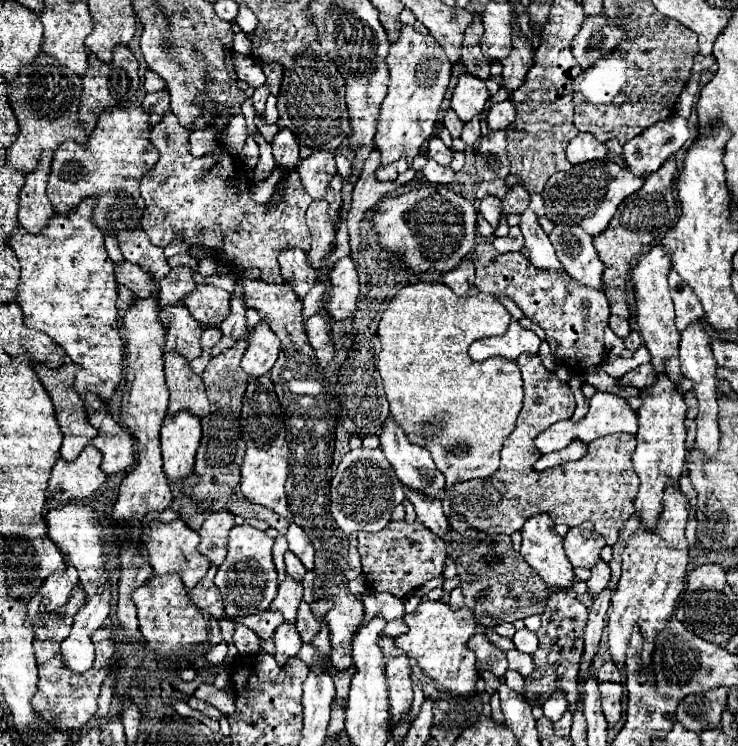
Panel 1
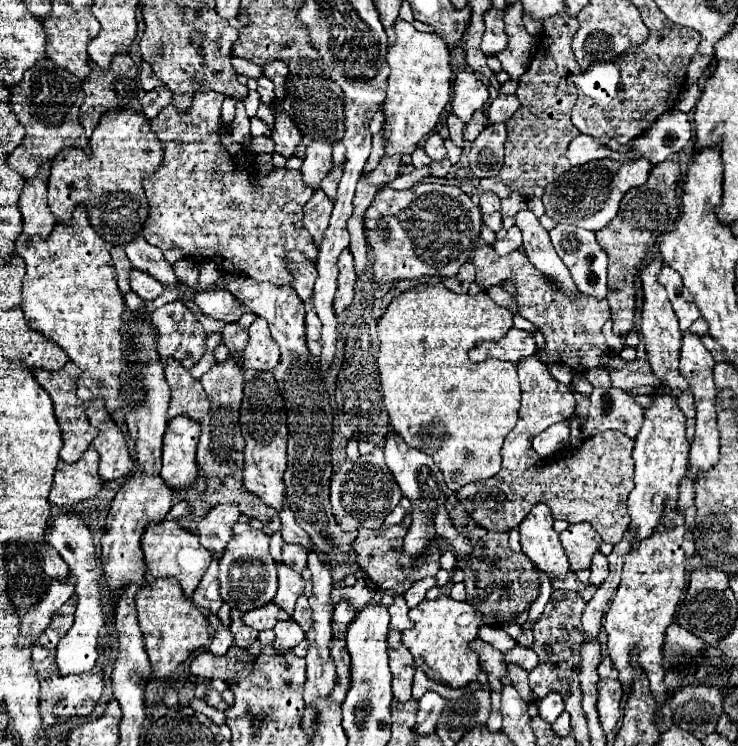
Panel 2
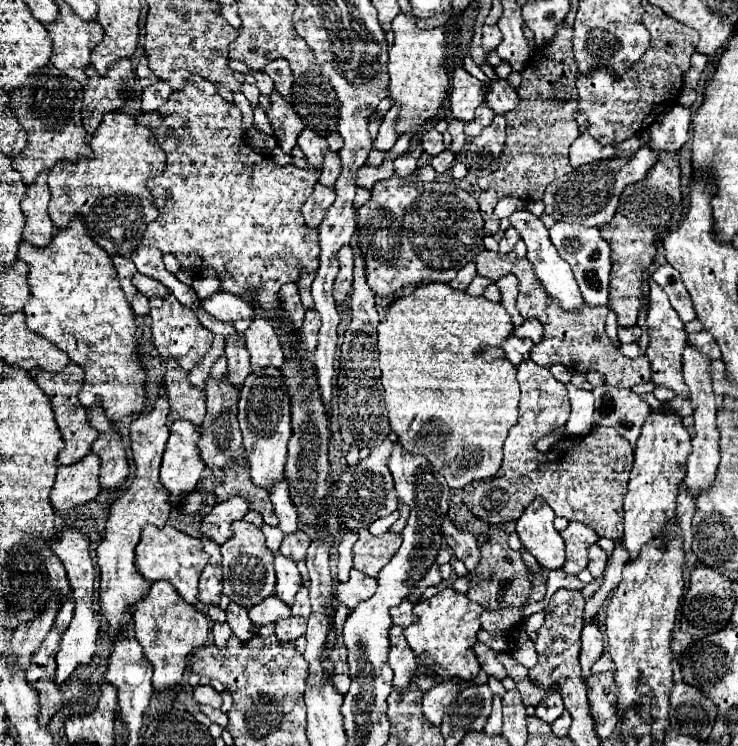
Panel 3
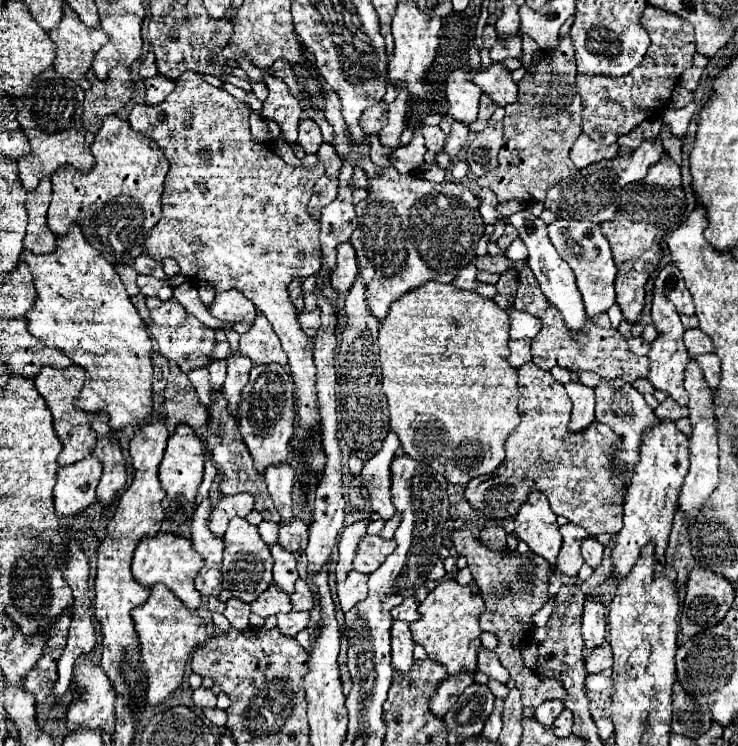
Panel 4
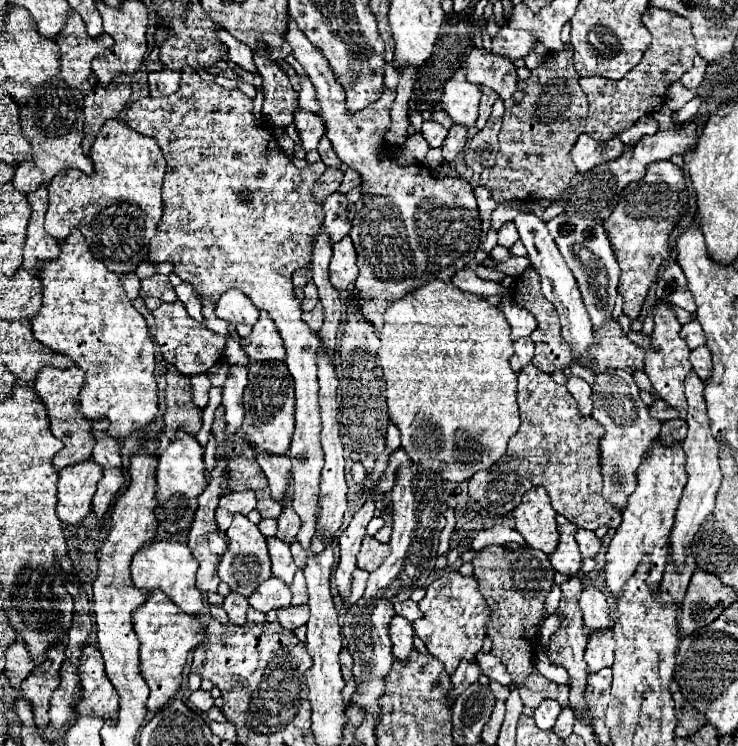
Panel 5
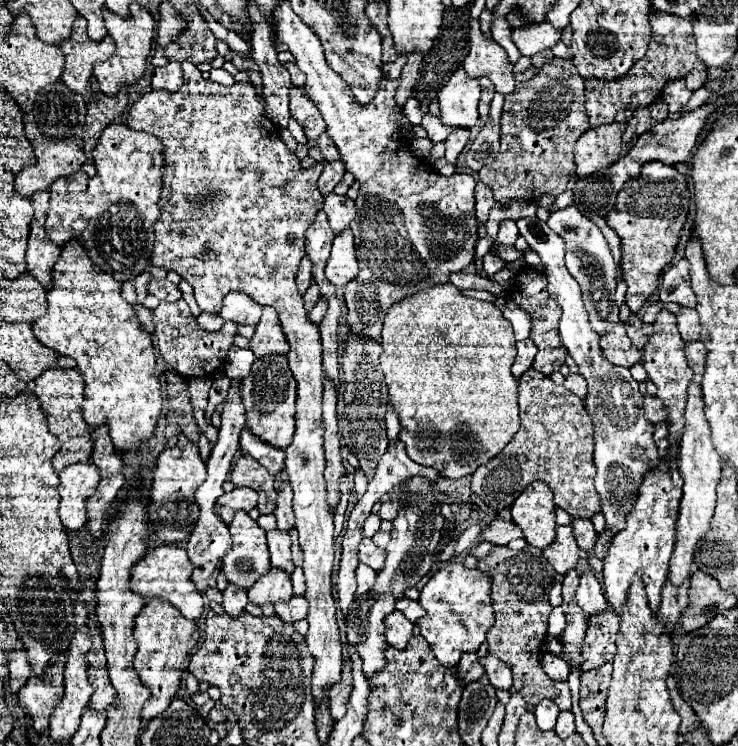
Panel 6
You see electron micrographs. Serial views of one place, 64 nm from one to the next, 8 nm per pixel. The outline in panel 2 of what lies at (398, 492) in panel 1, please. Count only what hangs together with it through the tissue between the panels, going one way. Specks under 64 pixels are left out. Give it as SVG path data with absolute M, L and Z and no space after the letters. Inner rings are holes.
M376 446L368 456L358 458L346 458L338 472L332 478L332 490L330 490L330 504L336 518L336 524L344 530L358 530L358 528L370 528L378 530L386 516L398 506L402 498L402 492L390 472L390 468L384 462L384 448Z

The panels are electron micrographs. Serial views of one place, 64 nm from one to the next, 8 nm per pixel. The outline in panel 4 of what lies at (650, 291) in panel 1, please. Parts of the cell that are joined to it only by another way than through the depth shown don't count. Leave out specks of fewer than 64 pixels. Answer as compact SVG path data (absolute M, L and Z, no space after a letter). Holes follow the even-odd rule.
M654 290L652 326L656 328L658 336L650 344L650 352L648 352L648 358L650 358L650 376L648 376L648 380L652 382L652 386L656 390L666 392L670 398L680 402L680 406L688 406L688 392L684 390L684 368L688 364L690 354L688 354L688 350L686 350L686 346L682 342L682 336L684 336L686 330L684 330L684 326L680 322L680 314L676 312L676 308L672 308L670 300L660 290Z

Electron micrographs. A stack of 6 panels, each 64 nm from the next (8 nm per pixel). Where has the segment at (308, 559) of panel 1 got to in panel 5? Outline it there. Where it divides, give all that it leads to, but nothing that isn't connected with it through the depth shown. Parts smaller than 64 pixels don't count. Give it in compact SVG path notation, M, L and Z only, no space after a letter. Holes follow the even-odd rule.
M256 456L262 472L268 478L270 494L274 500L284 502L286 500L286 490L290 486L290 470L292 462L288 456Z

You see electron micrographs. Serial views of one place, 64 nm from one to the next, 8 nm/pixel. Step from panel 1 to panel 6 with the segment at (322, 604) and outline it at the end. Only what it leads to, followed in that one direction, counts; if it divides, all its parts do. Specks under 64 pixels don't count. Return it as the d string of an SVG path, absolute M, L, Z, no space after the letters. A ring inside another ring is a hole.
M358 564L358 568L356 568L356 580L358 580L358 590L356 590L356 596L366 594L366 592L372 588L374 580L376 580L376 572L374 572L372 568L364 566L364 564Z

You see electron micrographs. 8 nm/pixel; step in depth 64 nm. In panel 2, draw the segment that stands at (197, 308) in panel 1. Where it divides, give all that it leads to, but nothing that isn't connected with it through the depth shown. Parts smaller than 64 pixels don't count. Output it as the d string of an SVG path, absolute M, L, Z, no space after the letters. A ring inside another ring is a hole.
M220 288L196 292L194 304L200 308L202 314L220 322L230 322L230 318L240 318L244 314L242 304L228 290L220 290Z

